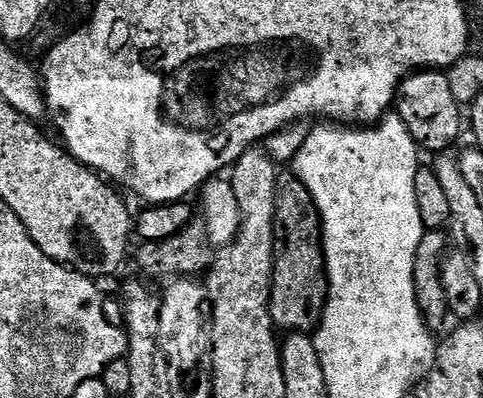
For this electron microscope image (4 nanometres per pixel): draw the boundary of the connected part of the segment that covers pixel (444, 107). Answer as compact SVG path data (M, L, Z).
M439 68L412 72L403 79L397 95L397 113L399 119L405 124L405 128L409 128L415 145L424 151L450 151L447 149L458 140L459 133L465 130L464 111L459 102L453 100L453 91L449 88L447 75Z

